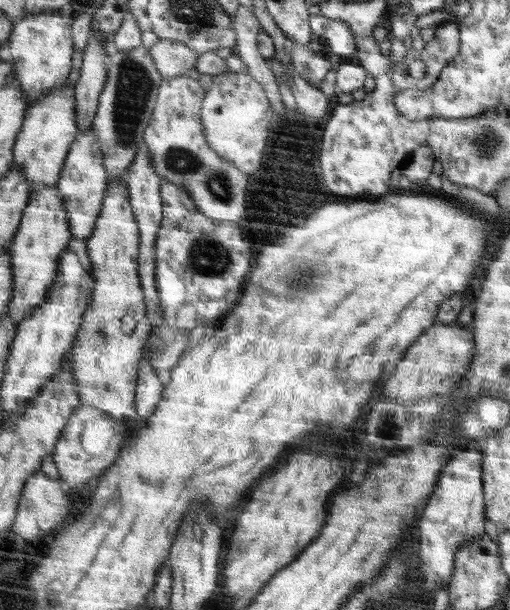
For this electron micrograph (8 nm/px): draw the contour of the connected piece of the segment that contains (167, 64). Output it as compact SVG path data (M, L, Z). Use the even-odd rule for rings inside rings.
M159 39L148 49L160 76L164 79L185 75L196 66L200 55L186 46L186 43L170 39Z

